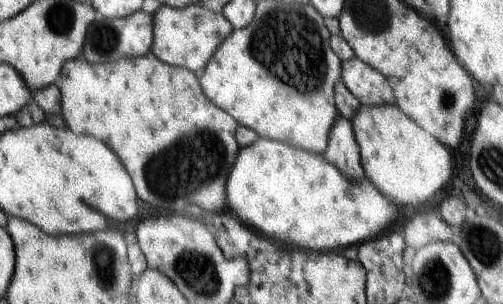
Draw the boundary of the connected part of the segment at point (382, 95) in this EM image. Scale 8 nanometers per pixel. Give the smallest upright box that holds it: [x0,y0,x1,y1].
[341,58,395,105]

